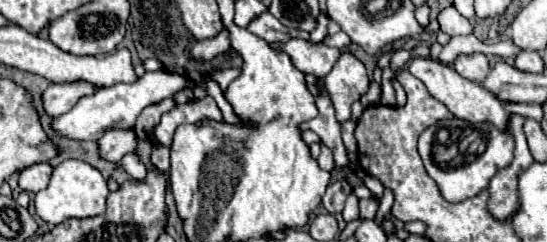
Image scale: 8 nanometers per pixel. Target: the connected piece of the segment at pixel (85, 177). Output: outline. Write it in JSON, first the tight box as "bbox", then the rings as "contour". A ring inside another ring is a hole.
{"bbox":[34,160,110,226],"contour":[[[64,160],[60,162],[52,176],[50,184],[34,196],[34,206],[38,216],[48,224],[56,226],[66,218],[92,218],[100,216],[106,210],[106,196],[110,194],[106,178],[84,160]]]}

